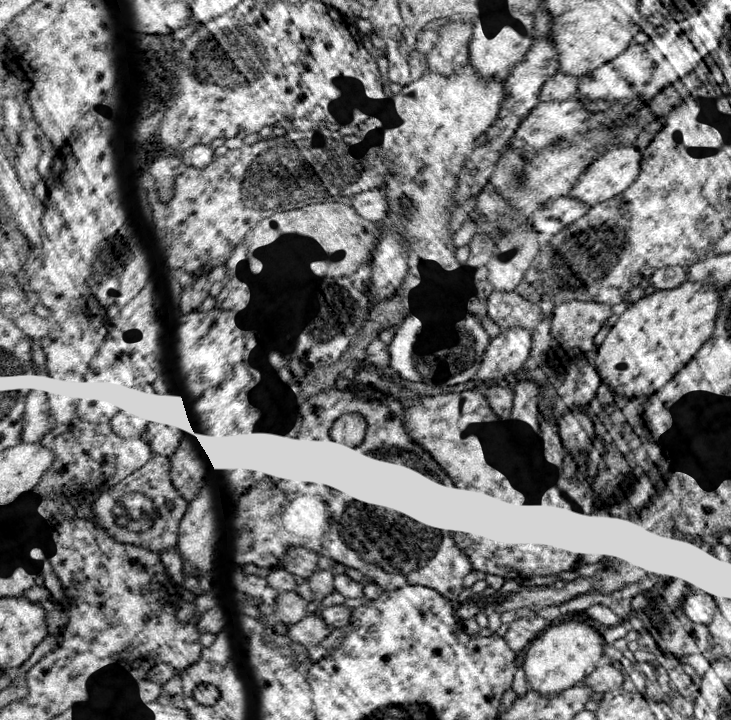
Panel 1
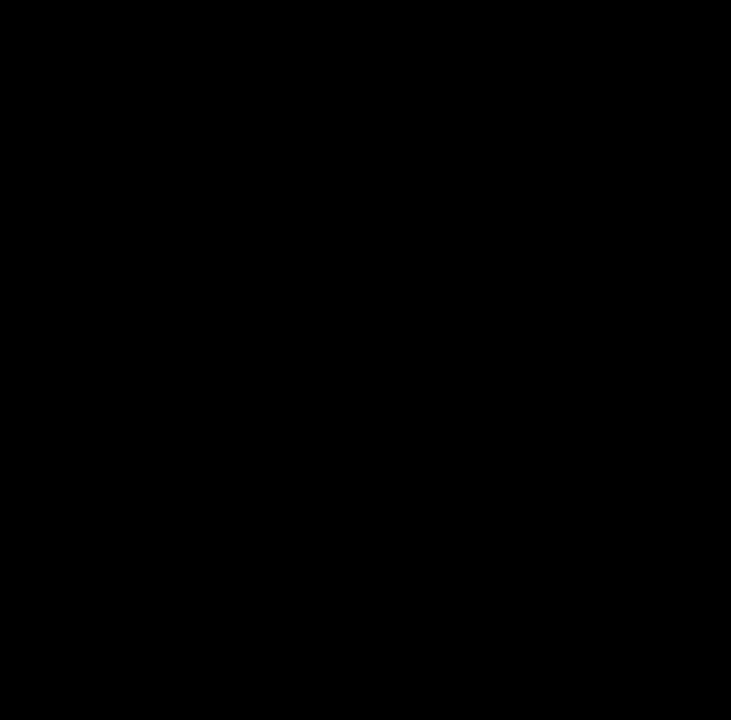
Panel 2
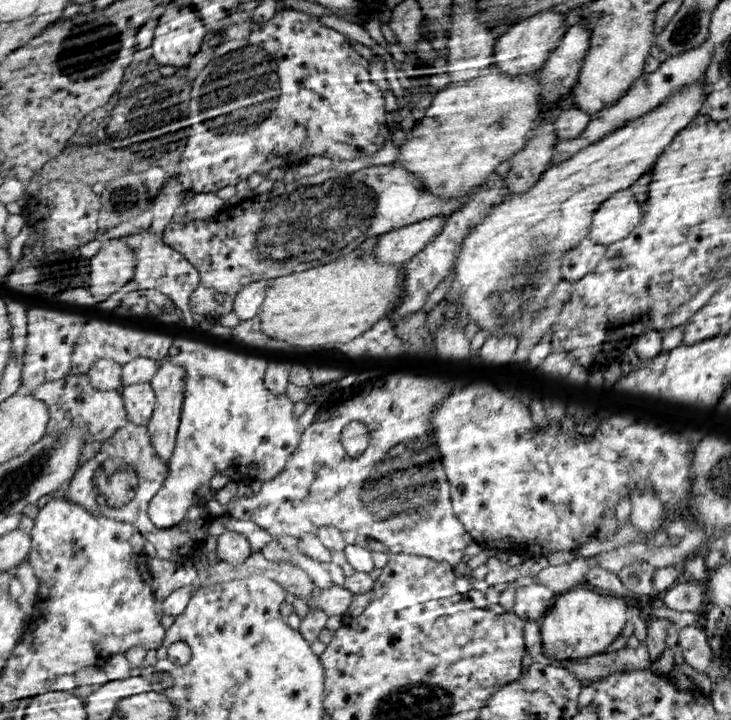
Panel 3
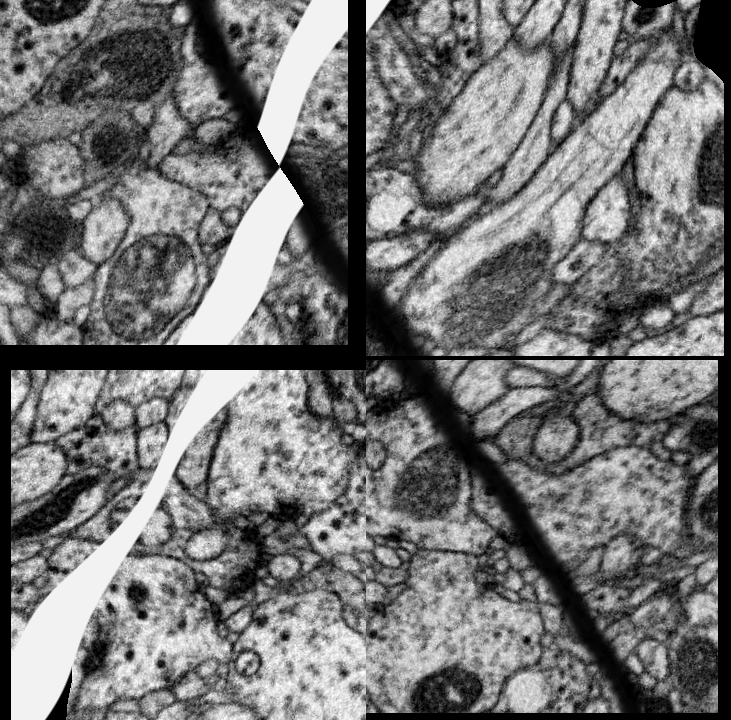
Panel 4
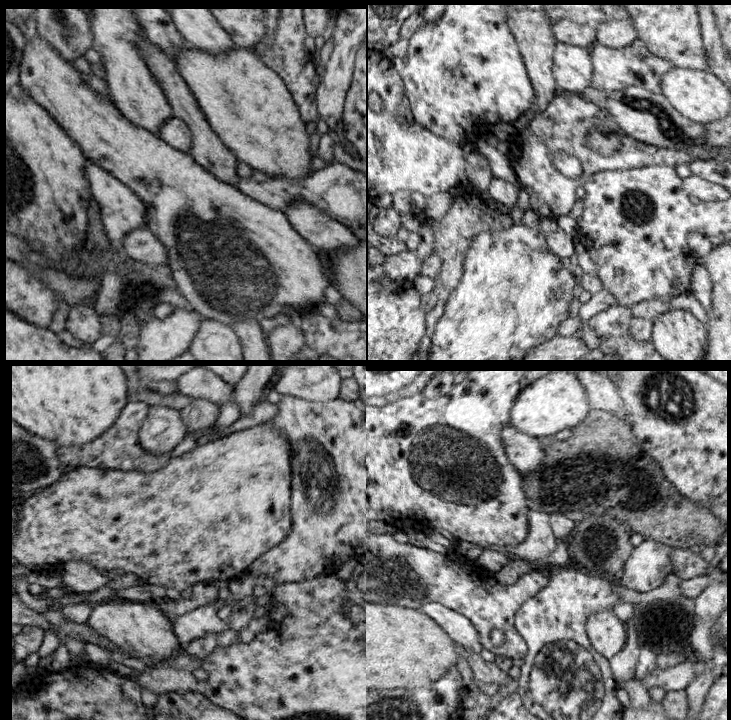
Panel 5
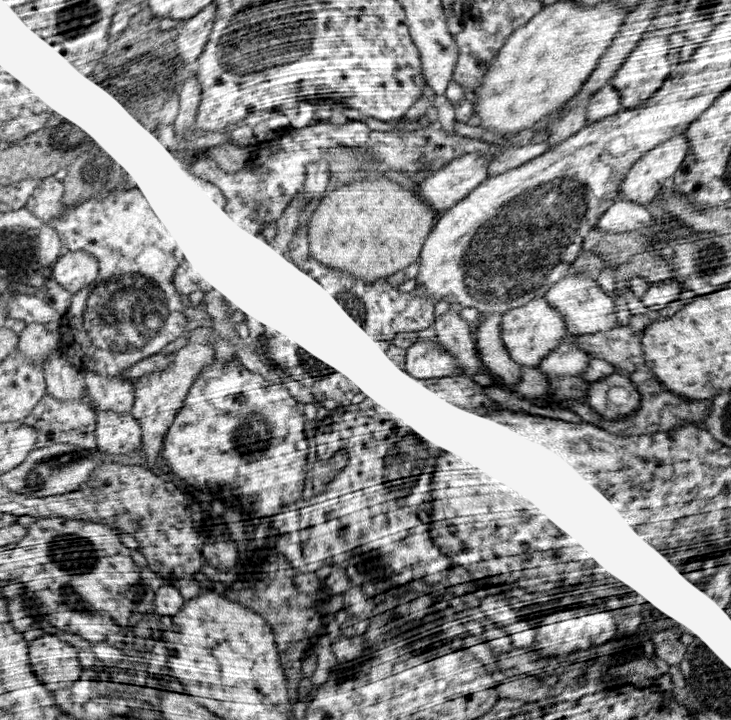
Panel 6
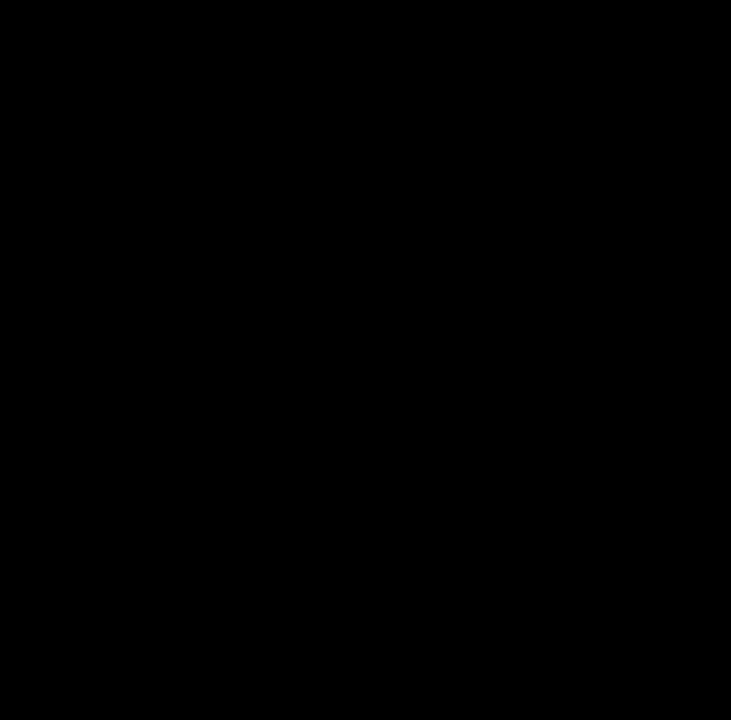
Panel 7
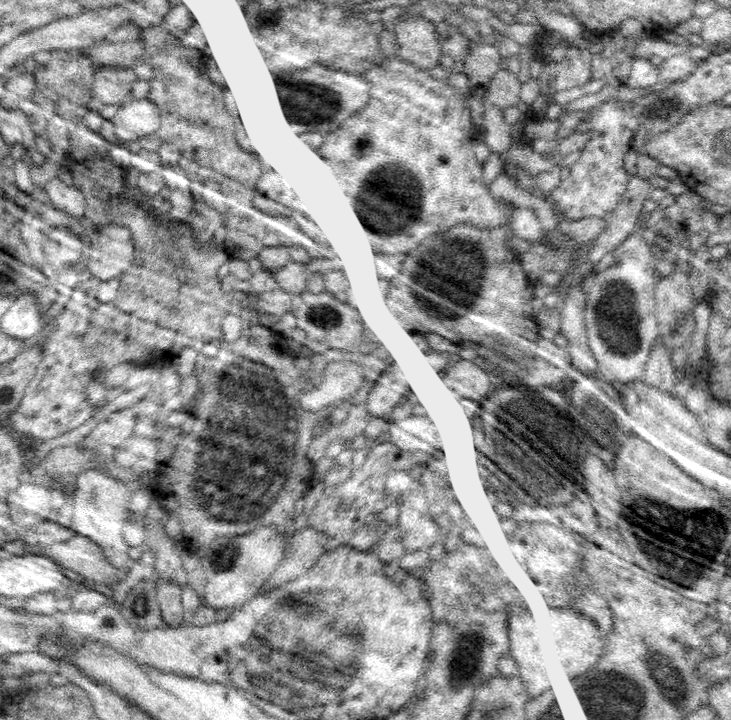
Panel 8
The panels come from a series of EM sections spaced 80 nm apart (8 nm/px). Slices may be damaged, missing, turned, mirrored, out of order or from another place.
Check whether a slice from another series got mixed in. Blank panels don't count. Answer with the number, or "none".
8

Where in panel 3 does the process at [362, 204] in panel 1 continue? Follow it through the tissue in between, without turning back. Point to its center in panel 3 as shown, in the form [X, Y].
[399, 247]

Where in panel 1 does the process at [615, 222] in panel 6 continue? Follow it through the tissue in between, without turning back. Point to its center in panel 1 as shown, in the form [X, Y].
[561, 212]

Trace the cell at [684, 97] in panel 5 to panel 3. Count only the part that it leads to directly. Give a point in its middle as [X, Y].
[13, 428]

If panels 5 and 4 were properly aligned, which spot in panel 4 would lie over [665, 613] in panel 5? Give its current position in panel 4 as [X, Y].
[34, 220]

